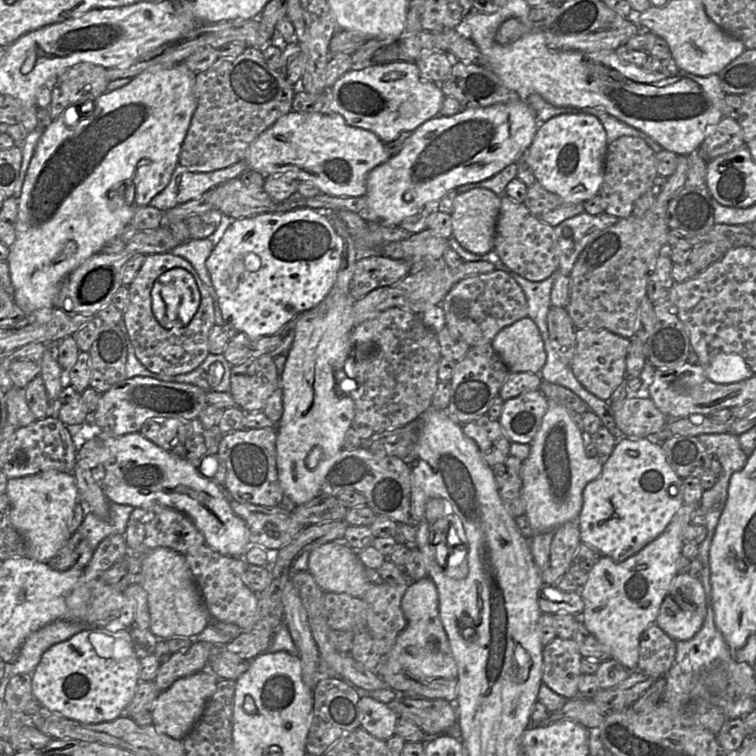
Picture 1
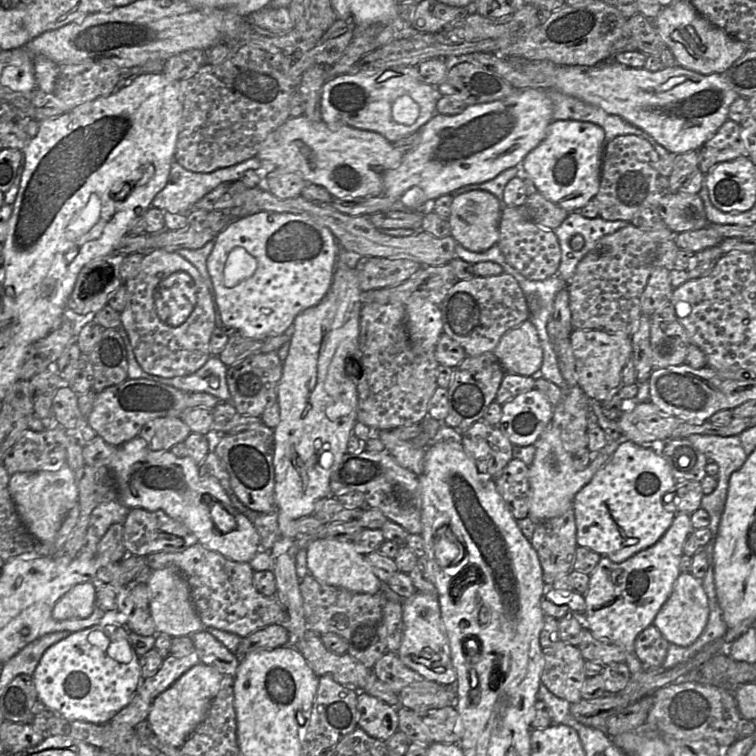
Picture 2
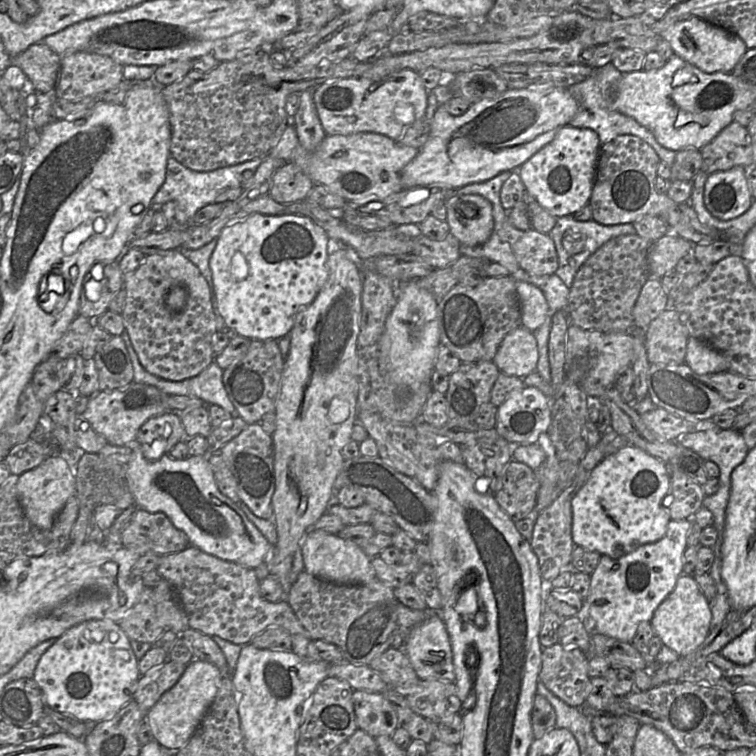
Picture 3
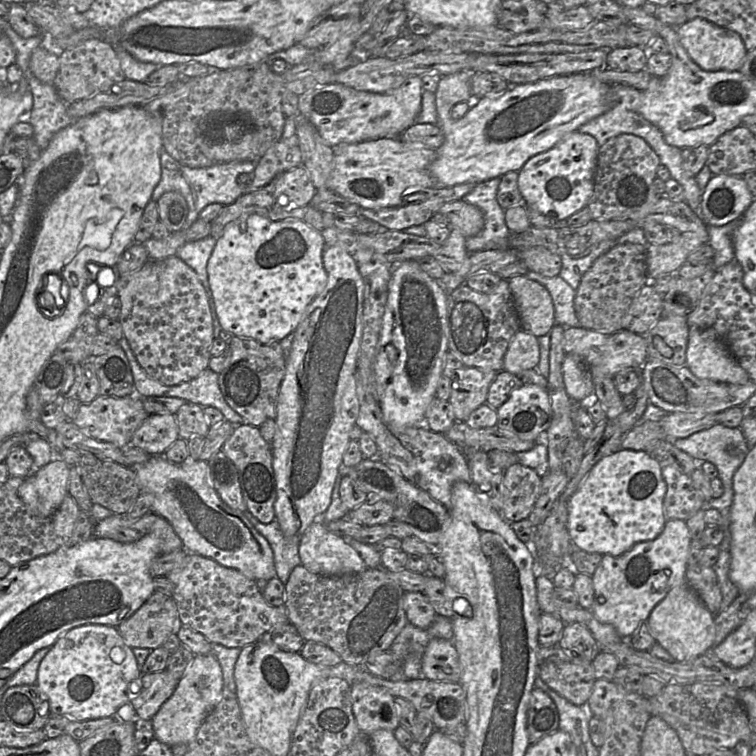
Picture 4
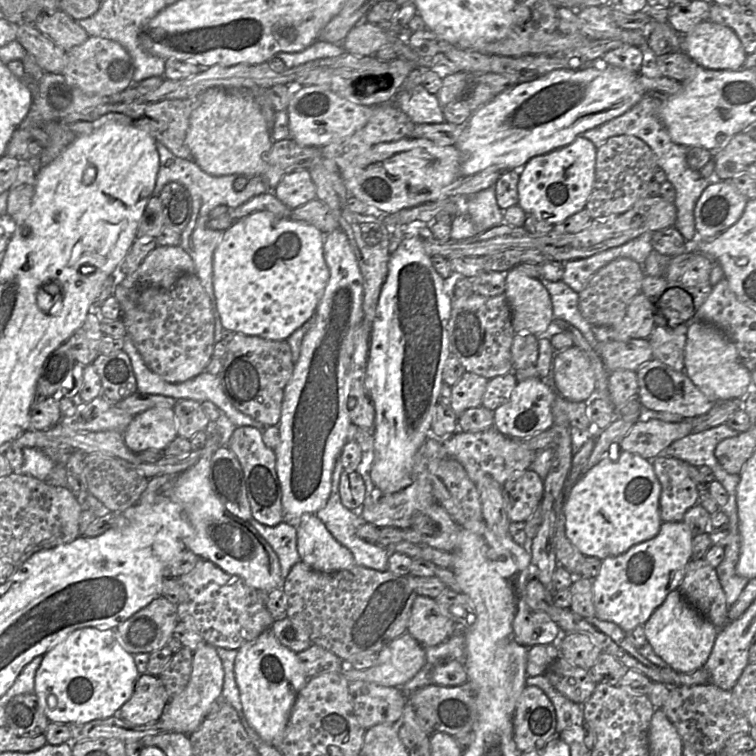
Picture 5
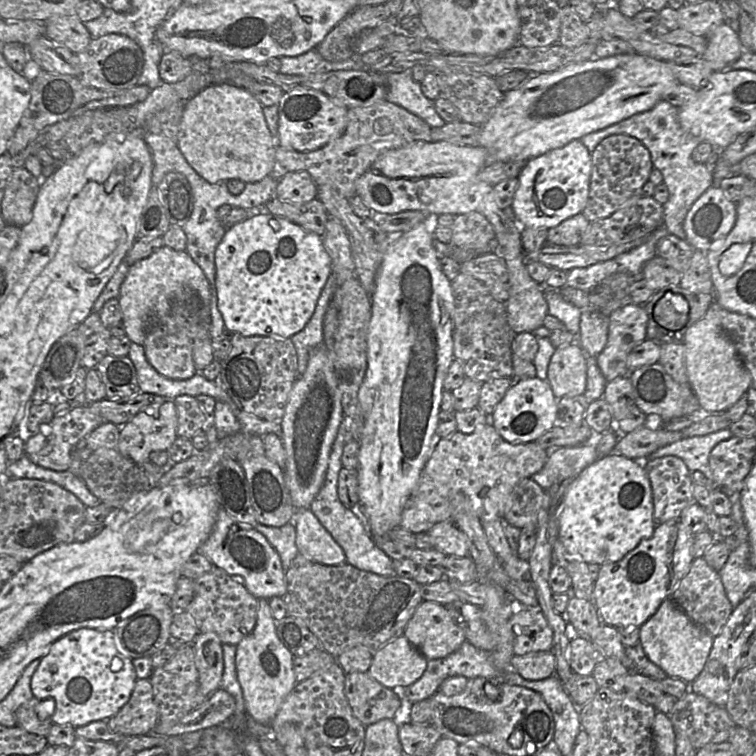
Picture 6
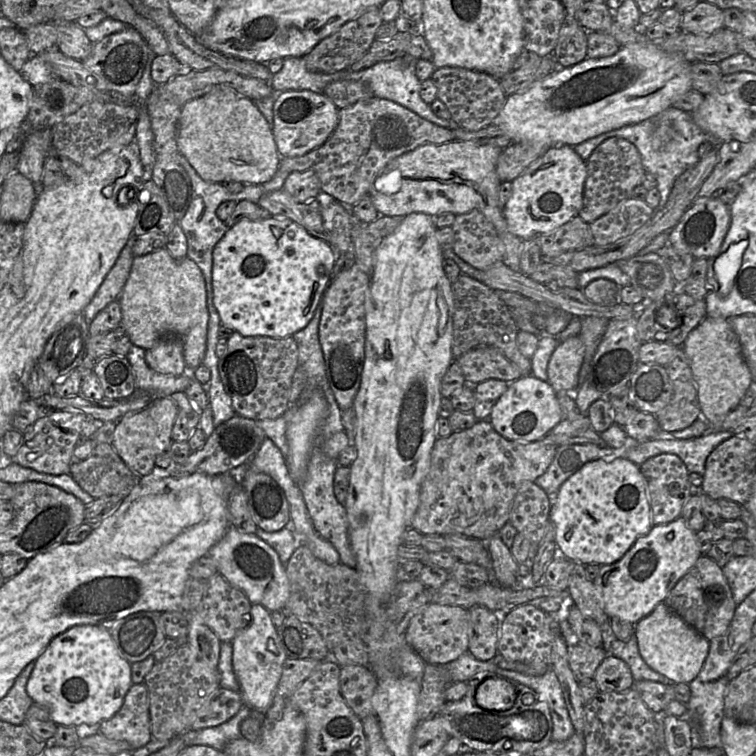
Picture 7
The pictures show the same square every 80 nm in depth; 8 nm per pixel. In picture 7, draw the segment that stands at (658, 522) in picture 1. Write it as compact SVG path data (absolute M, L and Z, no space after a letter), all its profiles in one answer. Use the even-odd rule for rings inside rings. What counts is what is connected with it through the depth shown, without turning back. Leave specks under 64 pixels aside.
M625 458L612 461L598 459L585 463L554 495L549 520L555 528L555 541L560 556L583 565L605 565L618 561L653 526L645 480L640 468Z

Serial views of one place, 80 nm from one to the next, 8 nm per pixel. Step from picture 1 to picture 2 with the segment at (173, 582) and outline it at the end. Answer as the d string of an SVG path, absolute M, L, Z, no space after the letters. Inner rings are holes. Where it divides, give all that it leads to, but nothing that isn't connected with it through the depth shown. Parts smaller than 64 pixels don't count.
M176 567L153 570L147 585L150 590L150 613L158 633L179 637L191 636L206 629L193 605L189 585Z

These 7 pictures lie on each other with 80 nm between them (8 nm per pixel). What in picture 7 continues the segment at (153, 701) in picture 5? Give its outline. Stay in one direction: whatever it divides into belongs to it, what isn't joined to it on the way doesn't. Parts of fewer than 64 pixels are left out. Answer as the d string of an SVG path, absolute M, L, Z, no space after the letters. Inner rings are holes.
M144 682L132 684L119 711L110 719L99 723L99 733L111 740L126 741L136 750L151 741L151 721L148 689Z

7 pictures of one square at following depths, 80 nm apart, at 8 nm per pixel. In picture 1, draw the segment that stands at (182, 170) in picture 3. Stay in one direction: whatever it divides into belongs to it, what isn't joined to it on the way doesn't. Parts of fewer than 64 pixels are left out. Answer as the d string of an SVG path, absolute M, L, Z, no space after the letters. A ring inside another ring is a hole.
M246 161L206 173L190 172L186 167L177 164L167 186L152 198L149 205L165 212L179 204L200 198L208 190L228 180L240 178L248 169Z

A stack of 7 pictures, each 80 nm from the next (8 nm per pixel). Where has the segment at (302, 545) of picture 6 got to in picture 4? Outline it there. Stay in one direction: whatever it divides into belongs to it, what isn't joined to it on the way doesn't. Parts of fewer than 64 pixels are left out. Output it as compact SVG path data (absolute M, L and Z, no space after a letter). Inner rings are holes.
M321 520L314 521L301 535L299 541L301 564L310 572L324 576L339 576L368 569L359 553L343 537L330 532Z

